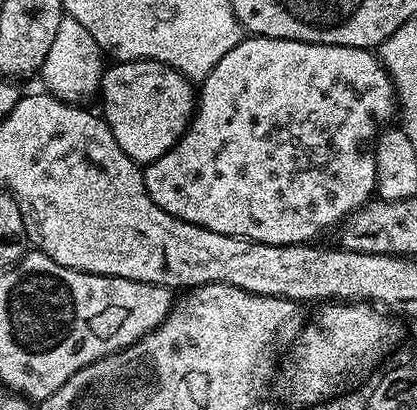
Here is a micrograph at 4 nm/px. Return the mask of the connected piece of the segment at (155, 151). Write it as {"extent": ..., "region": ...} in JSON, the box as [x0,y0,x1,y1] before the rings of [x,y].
{"extent":[101,60,197,165],"region":[[[125,60],[112,65],[103,73],[101,115],[107,121],[109,130],[113,130],[117,146],[121,146],[121,150],[125,150],[125,154],[129,154],[129,158],[136,164],[149,165],[161,158],[161,154],[168,152],[187,131],[197,107],[196,89],[186,76],[156,60]]]}

